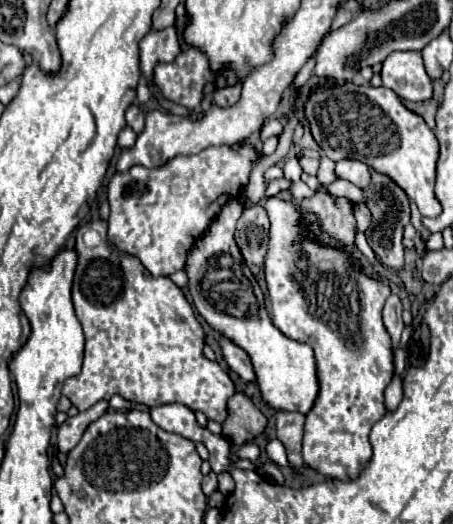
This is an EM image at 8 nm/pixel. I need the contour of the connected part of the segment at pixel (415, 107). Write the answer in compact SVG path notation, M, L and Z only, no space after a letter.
M424 100L424 102L402 102L408 110L412 110L412 112L416 112L418 116L422 116L424 118L424 122L430 126L430 128L434 128L434 116L436 116L436 102L434 100Z

